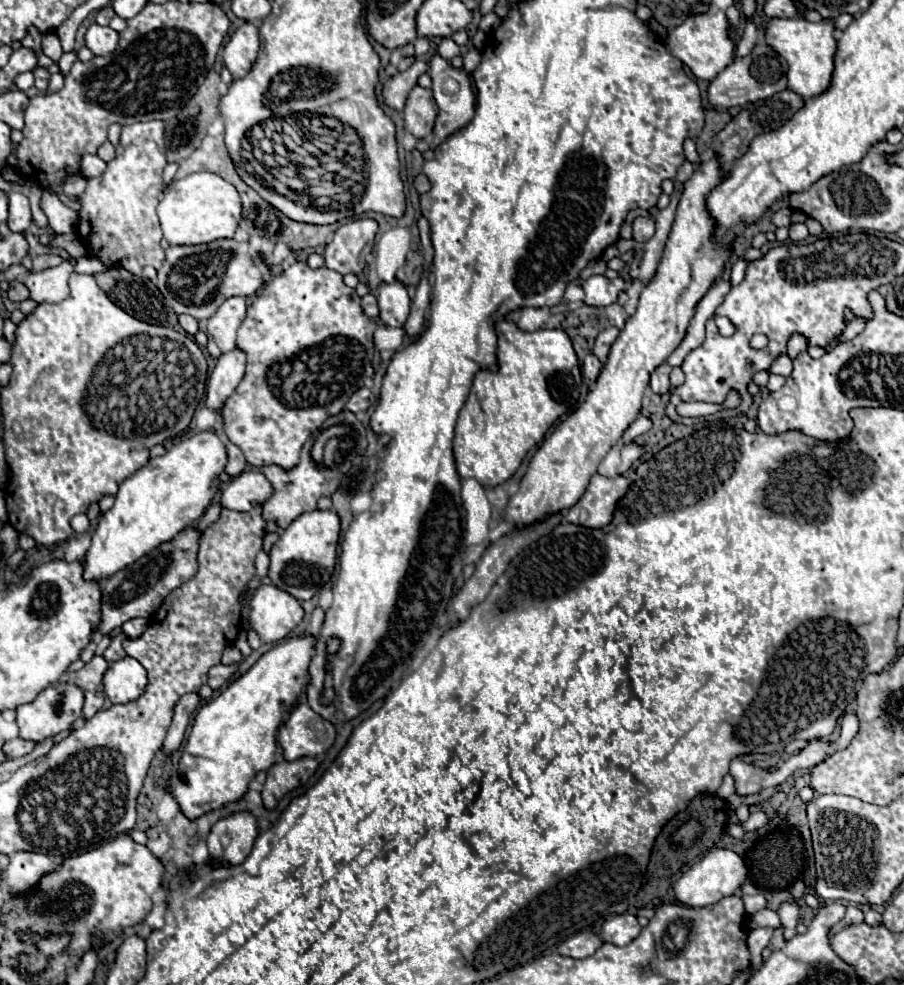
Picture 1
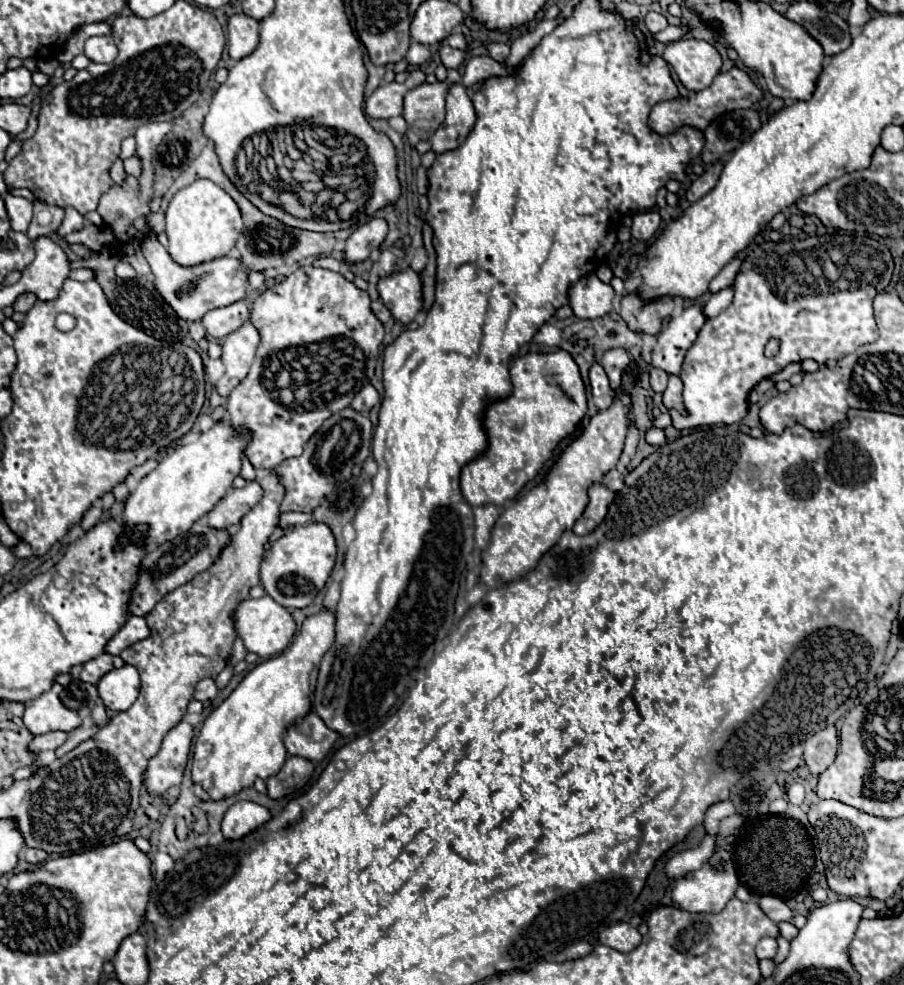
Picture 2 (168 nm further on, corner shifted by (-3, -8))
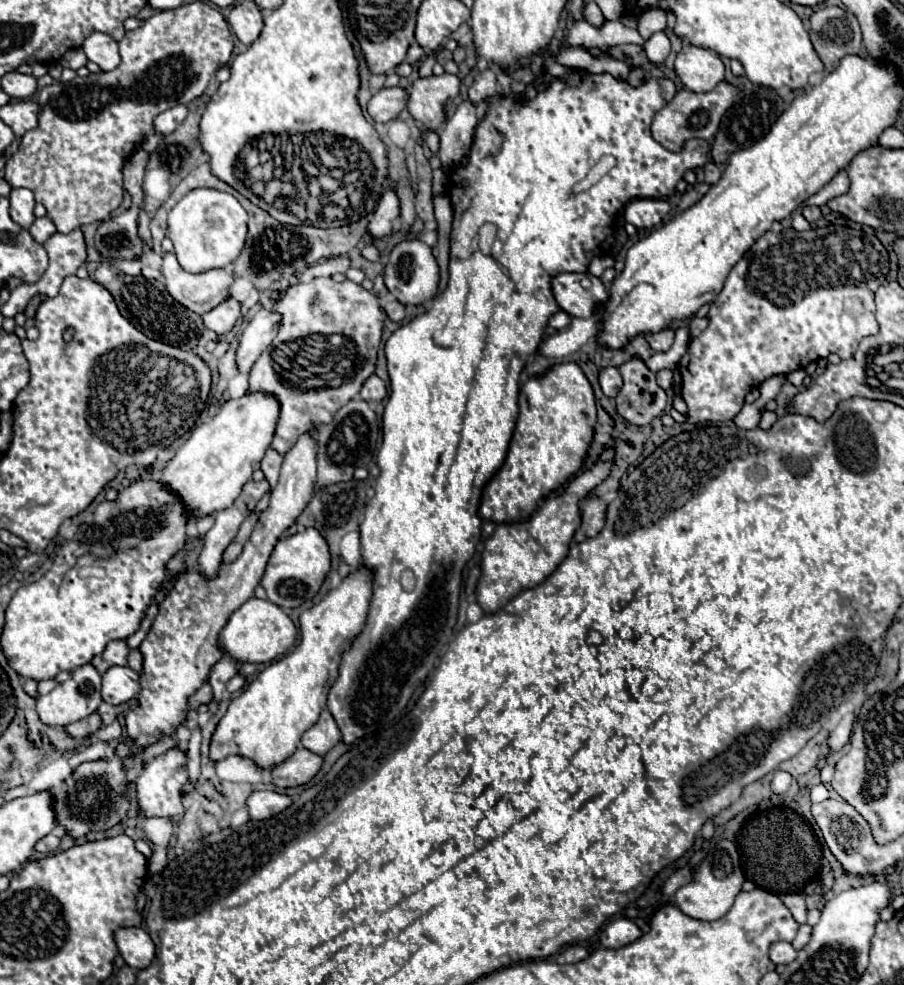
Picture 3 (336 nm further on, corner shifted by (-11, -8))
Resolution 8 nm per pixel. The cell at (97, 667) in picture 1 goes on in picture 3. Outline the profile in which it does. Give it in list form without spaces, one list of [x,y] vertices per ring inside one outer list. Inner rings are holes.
[[[113,640],[111,644],[107,644],[107,648],[99,656],[91,660],[91,664],[97,668],[99,674],[105,674],[111,666],[125,666],[127,654],[129,654],[127,644],[123,640]]]

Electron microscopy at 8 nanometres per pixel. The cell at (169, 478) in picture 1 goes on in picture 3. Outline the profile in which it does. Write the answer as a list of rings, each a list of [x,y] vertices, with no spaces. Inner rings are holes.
[[[255,392],[225,402],[211,422],[199,424],[191,430],[189,440],[177,450],[175,458],[159,478],[171,494],[179,496],[191,522],[225,510],[235,502],[243,484],[251,478],[273,440],[277,416],[277,400],[273,396],[263,396],[263,392]]]

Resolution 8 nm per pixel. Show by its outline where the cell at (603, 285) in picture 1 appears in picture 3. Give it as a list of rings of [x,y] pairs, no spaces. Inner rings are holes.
[[[559,274],[553,292],[559,308],[577,318],[599,316],[609,300],[607,288],[593,274]]]

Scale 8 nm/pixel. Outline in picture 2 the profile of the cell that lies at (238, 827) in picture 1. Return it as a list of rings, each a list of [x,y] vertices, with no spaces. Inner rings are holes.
[[[239,800],[225,812],[221,830],[225,838],[235,840],[243,838],[247,832],[253,832],[255,828],[261,828],[269,818],[271,812],[265,806],[249,800]]]

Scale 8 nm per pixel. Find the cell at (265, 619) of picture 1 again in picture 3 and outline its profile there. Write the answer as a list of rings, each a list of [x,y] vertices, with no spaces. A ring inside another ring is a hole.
[[[253,596],[229,616],[219,638],[223,650],[241,662],[271,662],[297,642],[297,628],[277,604]]]

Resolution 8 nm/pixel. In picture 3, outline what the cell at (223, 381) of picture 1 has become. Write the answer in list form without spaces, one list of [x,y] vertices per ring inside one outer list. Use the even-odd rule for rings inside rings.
[[[261,308],[253,316],[253,320],[243,330],[237,346],[237,368],[241,374],[249,374],[257,358],[277,336],[277,330],[279,330],[279,314]]]

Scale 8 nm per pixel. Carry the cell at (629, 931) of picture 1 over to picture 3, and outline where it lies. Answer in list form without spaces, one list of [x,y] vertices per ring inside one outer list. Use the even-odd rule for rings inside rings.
[[[621,918],[621,920],[613,920],[599,936],[601,944],[607,948],[619,948],[619,946],[627,946],[631,942],[635,942],[637,938],[641,938],[641,930],[637,928],[635,922]]]

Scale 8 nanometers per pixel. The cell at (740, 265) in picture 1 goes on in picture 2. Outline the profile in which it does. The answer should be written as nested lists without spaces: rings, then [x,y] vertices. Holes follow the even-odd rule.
[[[731,286],[725,288],[725,290],[721,290],[719,294],[711,296],[711,298],[705,302],[705,306],[703,306],[705,318],[715,318],[719,312],[723,312],[723,310],[731,304],[731,300],[733,300],[733,290],[731,290]]]

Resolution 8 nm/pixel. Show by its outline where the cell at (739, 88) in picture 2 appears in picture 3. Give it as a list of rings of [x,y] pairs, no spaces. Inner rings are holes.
[[[719,82],[715,86],[715,90],[711,92],[703,92],[703,94],[695,94],[691,90],[679,90],[675,94],[675,98],[663,106],[655,118],[653,118],[653,124],[651,124],[651,134],[653,138],[665,146],[667,150],[679,150],[683,146],[685,140],[691,140],[691,138],[705,138],[705,140],[711,140],[719,128],[719,122],[723,118],[723,112],[727,108],[733,106],[735,102],[735,96],[737,96],[737,88],[729,82]]]

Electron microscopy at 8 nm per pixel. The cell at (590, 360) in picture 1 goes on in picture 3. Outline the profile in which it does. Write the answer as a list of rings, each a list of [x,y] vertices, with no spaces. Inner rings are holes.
[[[603,368],[599,372],[599,384],[601,384],[601,390],[605,396],[609,398],[615,398],[623,380],[621,380],[621,374],[617,368]]]

